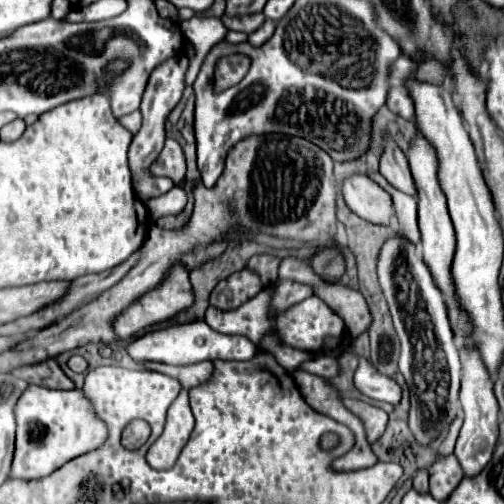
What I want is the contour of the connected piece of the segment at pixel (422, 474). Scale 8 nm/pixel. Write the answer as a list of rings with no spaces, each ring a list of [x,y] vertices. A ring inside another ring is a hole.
[[[425,467],[415,473],[415,477],[413,477],[413,489],[421,491],[421,493],[429,491],[429,473],[427,473]]]

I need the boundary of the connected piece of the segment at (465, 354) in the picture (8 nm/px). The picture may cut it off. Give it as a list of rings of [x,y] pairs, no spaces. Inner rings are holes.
[[[461,351],[463,361],[463,383],[461,383],[461,405],[465,411],[465,423],[461,427],[457,445],[455,445],[455,457],[459,465],[463,467],[463,477],[475,477],[479,475],[485,465],[491,461],[497,437],[499,437],[499,403],[493,395],[493,381],[489,375],[485,375],[485,367],[469,355],[469,351]]]

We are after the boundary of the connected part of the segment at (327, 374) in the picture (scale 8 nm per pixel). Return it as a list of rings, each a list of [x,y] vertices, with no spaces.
[[[325,355],[325,357],[315,357],[315,359],[305,361],[299,369],[307,371],[307,373],[313,373],[313,375],[319,375],[323,379],[331,379],[331,377],[337,375],[339,365],[337,365],[337,359],[335,357]]]

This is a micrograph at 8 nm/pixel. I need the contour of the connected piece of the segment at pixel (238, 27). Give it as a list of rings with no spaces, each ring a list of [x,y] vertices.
[[[257,13],[257,15],[245,15],[245,17],[233,17],[233,19],[229,19],[229,17],[221,17],[221,21],[223,21],[223,25],[227,27],[227,29],[231,29],[231,31],[243,31],[243,33],[253,33],[253,31],[257,31],[261,25],[263,25],[263,21],[265,21],[265,15],[263,13]]]

